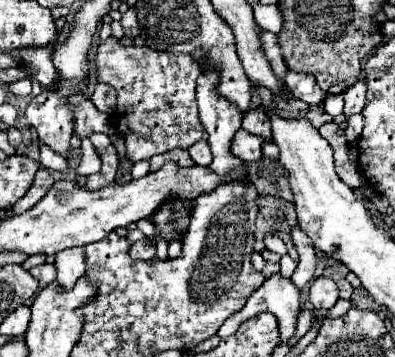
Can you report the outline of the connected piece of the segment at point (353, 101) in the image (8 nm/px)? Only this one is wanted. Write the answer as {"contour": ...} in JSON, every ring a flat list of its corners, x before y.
{"contour":[[356,81,342,95,344,95,344,115,346,117,350,117,354,113,362,113,364,105,366,105,366,83,364,81]]}

